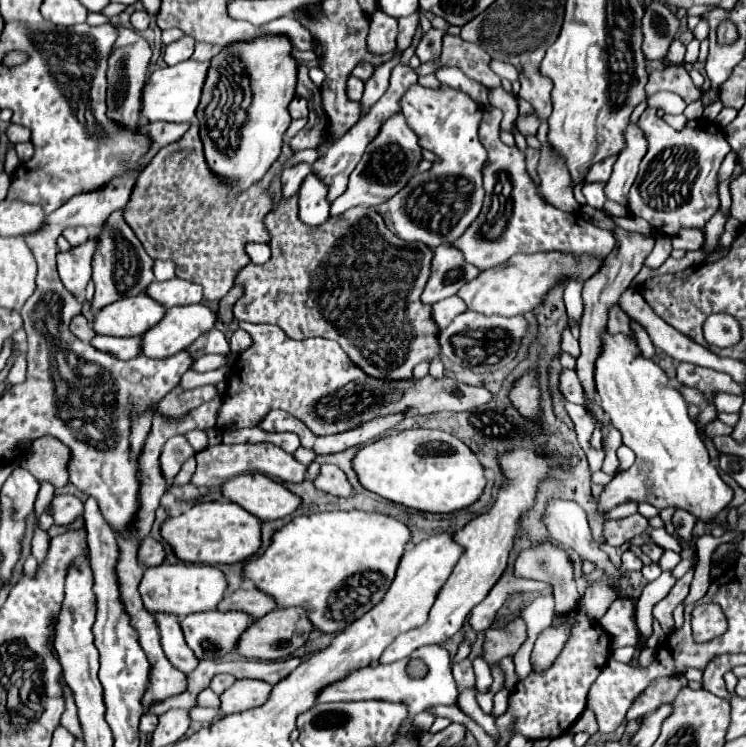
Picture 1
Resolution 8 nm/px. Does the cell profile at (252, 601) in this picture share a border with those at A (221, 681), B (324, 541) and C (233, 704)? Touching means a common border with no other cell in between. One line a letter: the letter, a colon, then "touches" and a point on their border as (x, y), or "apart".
A: apart
B: touches (268, 596)
C: apart

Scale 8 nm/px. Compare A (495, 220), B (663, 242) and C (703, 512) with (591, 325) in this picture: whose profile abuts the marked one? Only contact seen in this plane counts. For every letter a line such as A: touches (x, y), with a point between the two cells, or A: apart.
A: touches (602, 228)
B: touches (651, 250)
C: touches (594, 367)

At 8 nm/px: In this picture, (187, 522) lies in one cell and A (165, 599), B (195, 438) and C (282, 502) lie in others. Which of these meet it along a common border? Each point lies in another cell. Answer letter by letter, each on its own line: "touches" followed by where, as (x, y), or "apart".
A: touches (198, 563)
B: apart
C: touches (246, 510)

